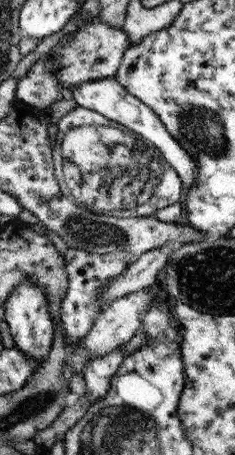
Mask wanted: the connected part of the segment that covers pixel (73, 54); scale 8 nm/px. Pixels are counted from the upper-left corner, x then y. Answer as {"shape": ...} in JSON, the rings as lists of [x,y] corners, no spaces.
{"shape":[[[92,19],[84,23],[81,30],[76,30],[73,39],[59,52],[53,54],[53,62],[50,65],[56,70],[59,76],[60,95],[58,99],[70,97],[72,89],[76,85],[88,82],[90,79],[98,80],[115,76],[124,51],[130,46],[121,26],[114,27],[100,22],[99,19]]]}

